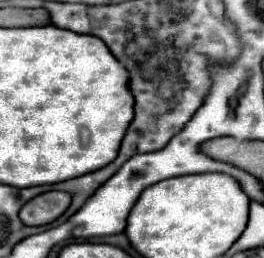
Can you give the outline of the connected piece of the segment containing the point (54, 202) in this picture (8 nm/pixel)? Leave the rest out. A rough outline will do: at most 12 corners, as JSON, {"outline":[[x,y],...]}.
{"outline":[[44,192],[24,204],[20,220],[50,224],[64,214],[72,194]]}

